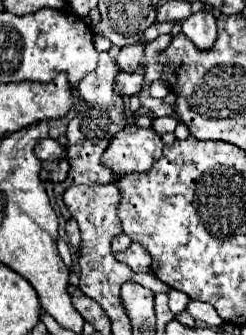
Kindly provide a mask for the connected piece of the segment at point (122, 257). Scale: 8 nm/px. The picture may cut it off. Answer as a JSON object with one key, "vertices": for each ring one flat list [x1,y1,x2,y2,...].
{"vertices":[[131,243,125,251,113,253,113,257,125,265,129,265,135,273,149,273,151,271,151,257,147,255,147,249,141,247,139,243]]}

